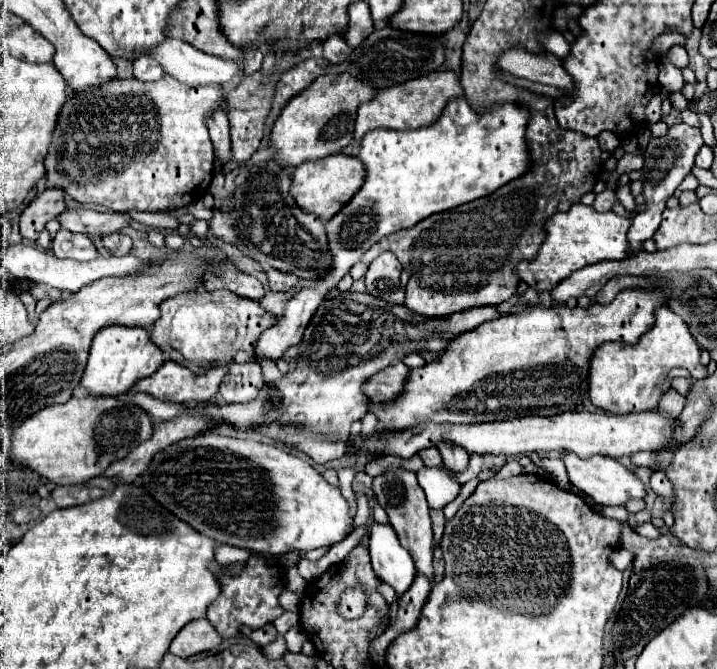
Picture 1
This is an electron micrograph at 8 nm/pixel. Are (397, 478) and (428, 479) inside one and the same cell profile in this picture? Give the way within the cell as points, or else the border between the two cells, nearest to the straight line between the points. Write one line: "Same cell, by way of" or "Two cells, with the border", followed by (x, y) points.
Two cells, with the border (416, 474), (416, 476), (418, 477), (419, 485), (423, 488), (423, 491), (425, 492), (428, 501), (428, 506), (430, 506), (431, 509)

